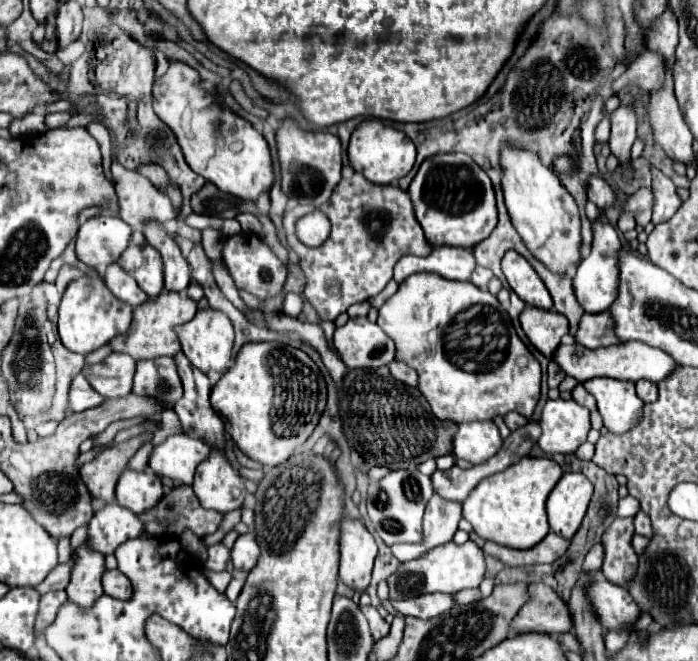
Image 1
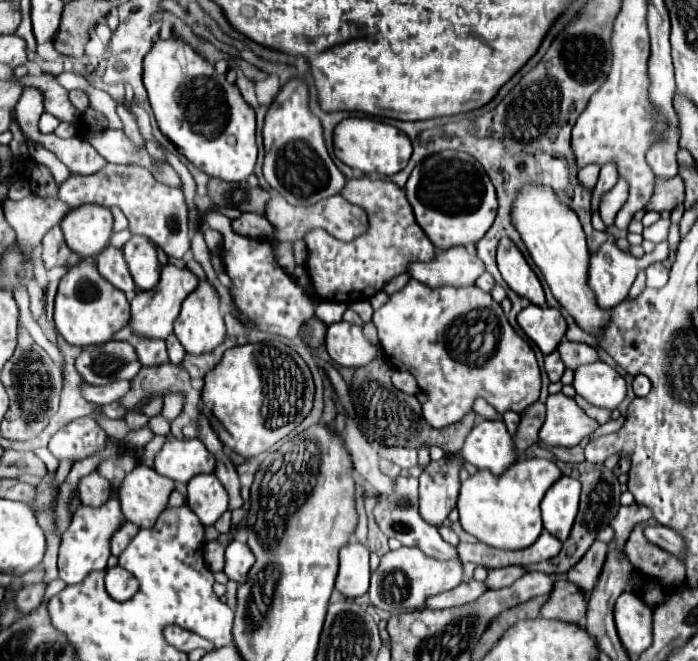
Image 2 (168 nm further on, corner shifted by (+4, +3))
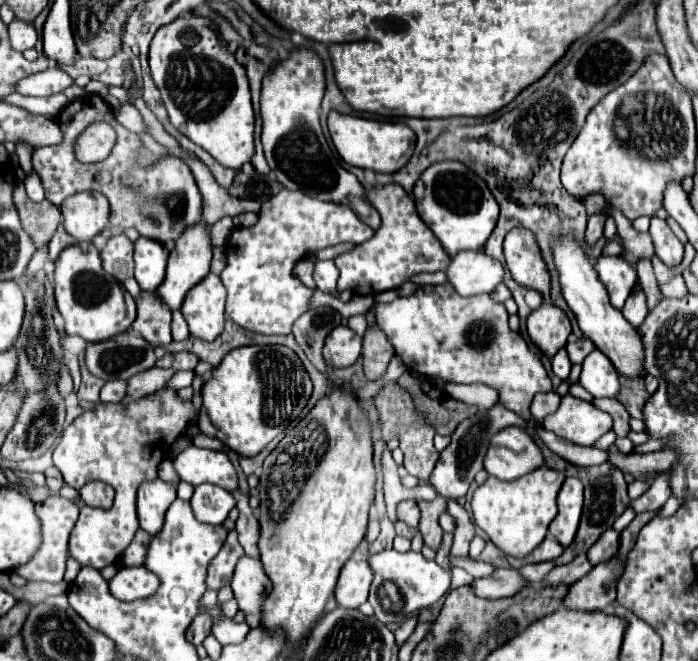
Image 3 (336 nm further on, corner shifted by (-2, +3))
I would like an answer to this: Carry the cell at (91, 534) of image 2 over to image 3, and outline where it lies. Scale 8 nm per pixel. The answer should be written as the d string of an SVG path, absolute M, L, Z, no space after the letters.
M160 389L156 393L150 393L146 397L134 399L124 397L118 403L96 403L92 409L86 409L80 417L74 419L74 423L64 431L58 445L54 447L54 465L60 469L64 481L76 490L92 480L104 481L114 487L116 499L112 509L90 509L82 507L80 517L70 533L70 553L80 565L88 565L94 569L102 569L106 565L112 565L122 551L130 545L134 533L138 531L138 517L136 517L136 491L144 481L154 481L158 475L158 465L162 459L166 459L170 445L184 433L184 429L190 425L190 421L196 417L196 407L192 401L184 401L178 397L176 389Z

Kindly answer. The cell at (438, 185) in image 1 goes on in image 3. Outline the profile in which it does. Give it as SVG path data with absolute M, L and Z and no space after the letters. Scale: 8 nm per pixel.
M444 161L428 167L418 179L412 195L418 207L418 215L432 229L450 257L466 249L476 251L484 247L498 221L498 203L484 181L476 177L466 165L456 161Z

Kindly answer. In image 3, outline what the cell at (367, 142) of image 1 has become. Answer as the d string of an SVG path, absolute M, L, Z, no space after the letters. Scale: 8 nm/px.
M330 111L328 115L328 131L330 139L338 151L338 155L354 167L372 169L376 173L396 173L402 169L412 157L416 135L404 123L388 123L388 121L372 121L352 115L340 115L338 111Z

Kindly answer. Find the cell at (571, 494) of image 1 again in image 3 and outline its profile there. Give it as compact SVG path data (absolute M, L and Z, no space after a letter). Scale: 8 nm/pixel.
M566 477L558 493L558 517L550 523L550 533L562 547L568 547L576 535L582 513L582 485L578 477Z

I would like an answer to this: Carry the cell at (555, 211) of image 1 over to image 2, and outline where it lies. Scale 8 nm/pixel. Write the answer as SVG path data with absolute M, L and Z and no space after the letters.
M526 183L518 189L518 195L514 197L512 223L520 233L534 265L542 271L552 295L584 331L598 337L598 333L602 333L602 325L606 325L608 311L596 305L594 295L586 285L586 267L590 253L578 215L570 209L570 205L558 199L554 189L538 183Z

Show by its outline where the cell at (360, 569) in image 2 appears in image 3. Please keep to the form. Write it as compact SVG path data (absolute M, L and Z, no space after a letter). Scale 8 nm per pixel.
M350 559L338 577L338 585L334 591L336 603L344 609L358 609L368 599L368 589L372 583L372 569L368 569L366 561Z

